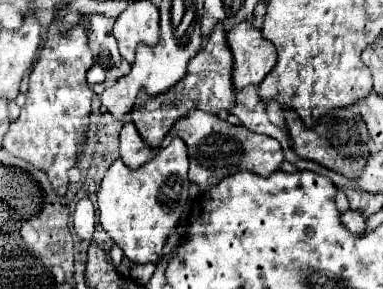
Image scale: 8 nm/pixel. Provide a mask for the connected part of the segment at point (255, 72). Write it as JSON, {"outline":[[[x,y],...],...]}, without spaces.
{"outline":[[[242,22],[226,36],[232,50],[232,82],[234,90],[242,90],[248,84],[260,84],[274,68],[276,48],[270,40],[262,38],[260,30]]]}

